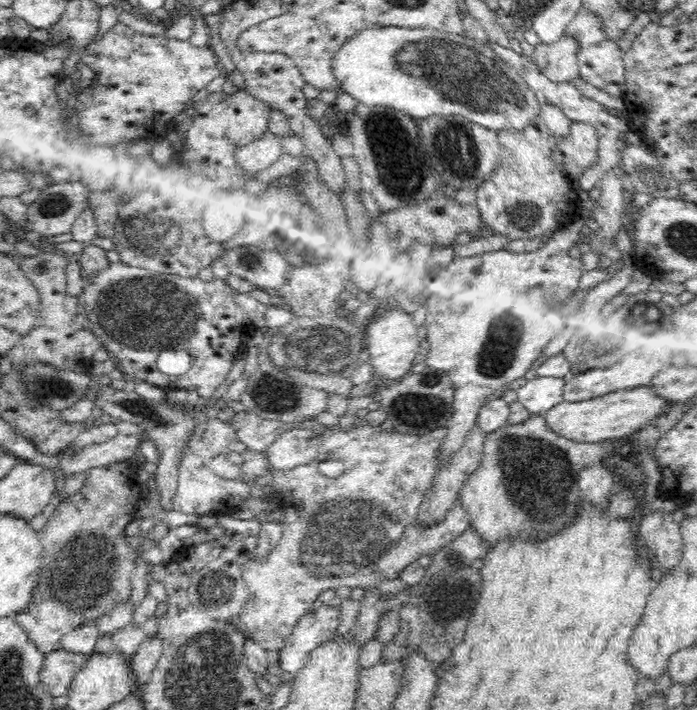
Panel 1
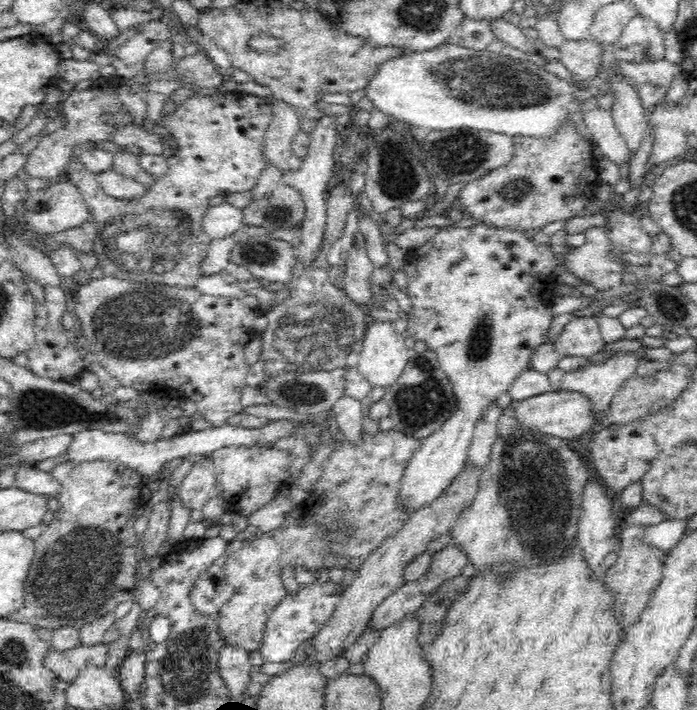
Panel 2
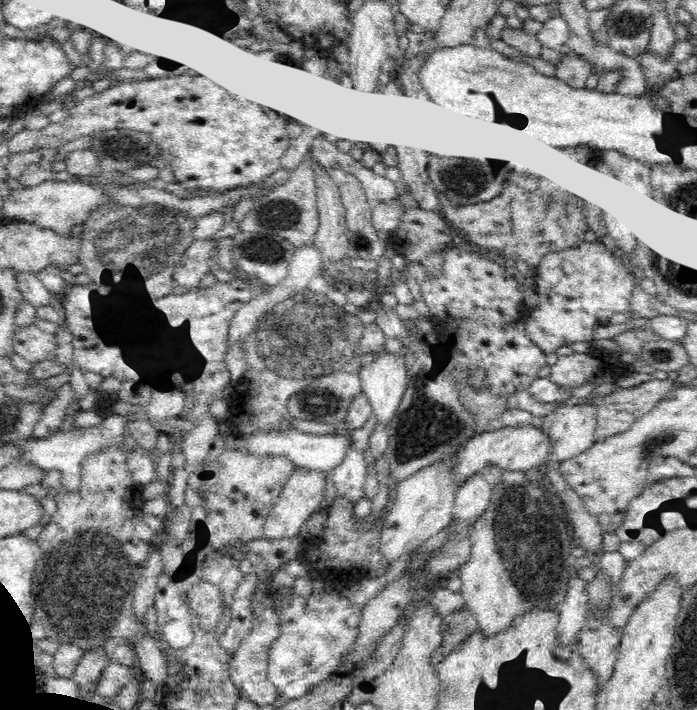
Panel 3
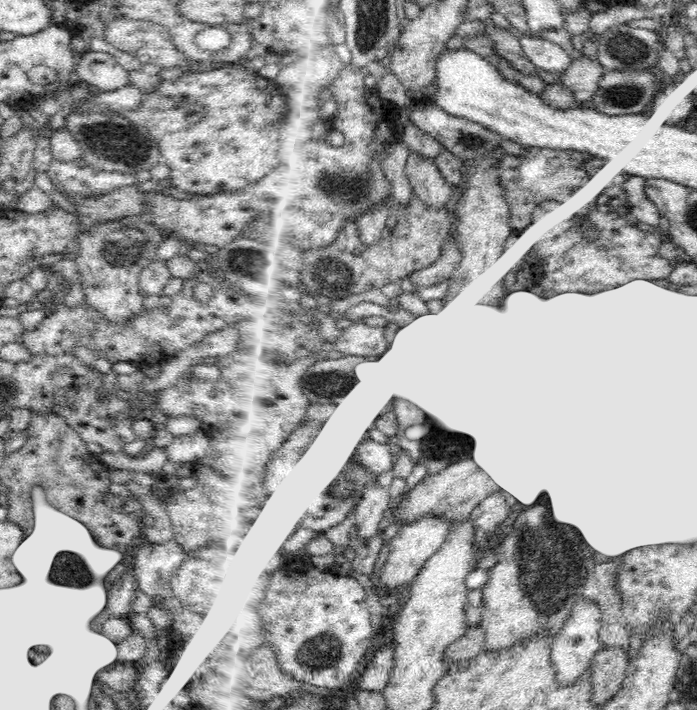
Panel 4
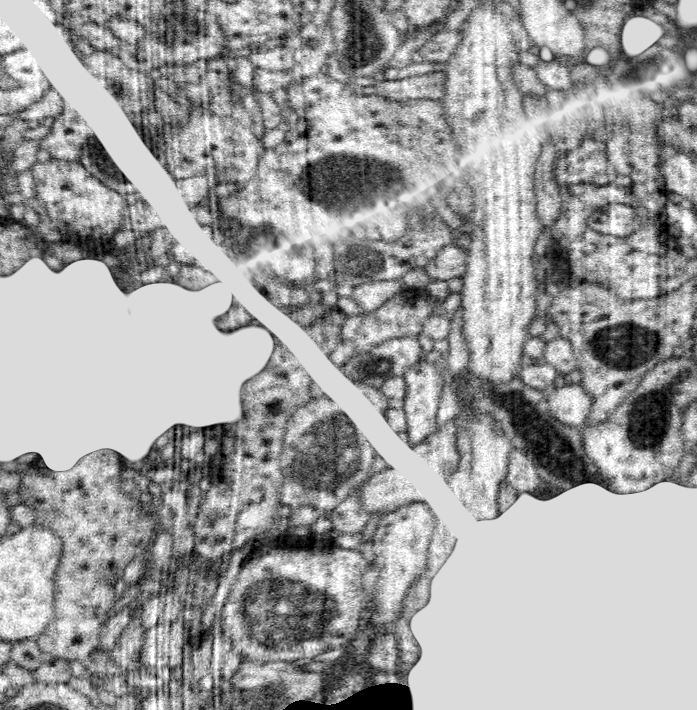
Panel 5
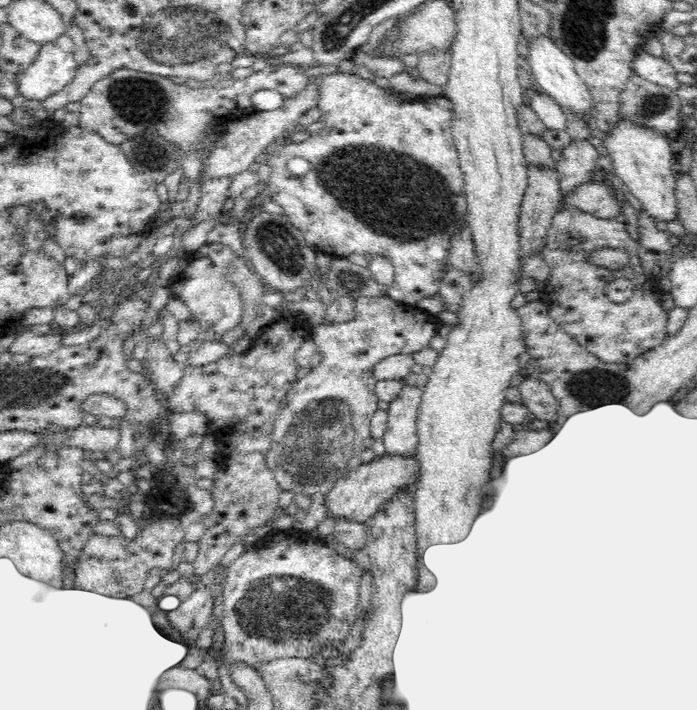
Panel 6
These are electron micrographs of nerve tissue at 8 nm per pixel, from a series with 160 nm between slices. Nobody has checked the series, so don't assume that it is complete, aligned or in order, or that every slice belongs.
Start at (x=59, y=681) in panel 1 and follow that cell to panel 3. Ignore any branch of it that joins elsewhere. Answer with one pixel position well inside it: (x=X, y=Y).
(x=114, y=678)

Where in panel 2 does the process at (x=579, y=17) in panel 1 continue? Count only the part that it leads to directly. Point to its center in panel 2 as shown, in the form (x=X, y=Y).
(x=606, y=25)

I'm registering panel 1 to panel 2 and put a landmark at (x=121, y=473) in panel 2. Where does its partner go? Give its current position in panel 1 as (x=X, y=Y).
(x=121, y=458)

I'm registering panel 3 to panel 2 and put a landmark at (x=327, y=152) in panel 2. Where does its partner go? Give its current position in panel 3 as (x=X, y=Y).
(x=334, y=164)

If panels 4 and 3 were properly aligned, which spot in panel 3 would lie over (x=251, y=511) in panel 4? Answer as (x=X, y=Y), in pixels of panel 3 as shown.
(x=255, y=547)

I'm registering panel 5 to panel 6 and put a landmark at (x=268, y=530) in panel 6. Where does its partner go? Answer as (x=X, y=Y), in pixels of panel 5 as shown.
(x=271, y=534)

